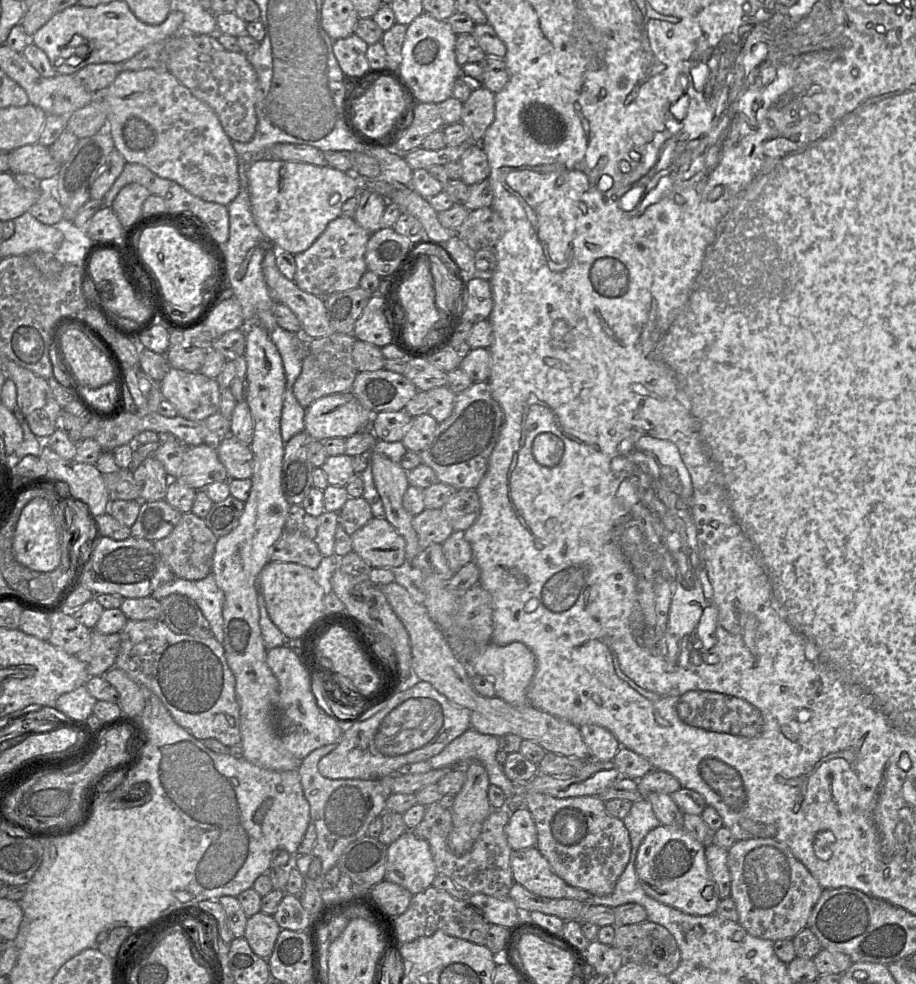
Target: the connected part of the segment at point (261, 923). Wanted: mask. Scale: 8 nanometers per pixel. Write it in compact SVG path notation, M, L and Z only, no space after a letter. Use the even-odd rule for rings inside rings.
M260 911L248 917L244 938L256 955L268 959L281 930L273 916Z

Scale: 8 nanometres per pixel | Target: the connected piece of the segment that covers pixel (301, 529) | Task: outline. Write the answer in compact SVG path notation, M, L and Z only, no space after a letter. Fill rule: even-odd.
M291 506L282 534L272 549L270 561L292 562L315 570L323 559L316 544L318 517Z

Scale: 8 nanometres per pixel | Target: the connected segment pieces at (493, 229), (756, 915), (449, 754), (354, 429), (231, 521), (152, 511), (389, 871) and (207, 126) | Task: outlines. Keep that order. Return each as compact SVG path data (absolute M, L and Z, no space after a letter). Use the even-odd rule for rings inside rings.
M485 207L470 211L457 235L475 252L494 248L504 233L504 222L492 208Z
M774 838L736 840L728 850L727 864L738 923L750 935L775 942L793 939L807 926L823 889L786 843Z
M468 729L441 753L427 761L432 769L446 766L465 767L471 761L479 761L488 773L490 784L501 788L508 798L514 793L516 785L506 777L503 765L497 762L496 753L498 751L498 737Z
M351 391L331 394L305 409L304 430L317 441L348 438L369 429L373 416Z
M230 495L224 501L213 504L205 523L217 538L225 536L238 525L244 507L244 502Z
M165 499L141 502L131 536L156 541L167 537L180 521L182 514Z
M407 830L398 840L388 846L385 880L407 889L412 895L433 886L438 873L428 842Z
M165 67L139 71L122 70L106 88L107 129L114 147L126 163L147 167L161 178L172 180L192 195L208 202L228 206L239 193L239 158L218 116L204 101L198 99Z

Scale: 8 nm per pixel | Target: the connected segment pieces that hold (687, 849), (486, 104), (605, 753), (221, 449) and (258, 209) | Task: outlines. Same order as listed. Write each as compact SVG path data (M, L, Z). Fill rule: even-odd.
M659 825L651 830L640 844L635 862L637 877L644 891L657 901L689 915L716 914L720 902L719 890L709 871L705 848L684 828ZM708 886L714 890L710 900L702 896Z
M485 87L473 90L463 103L461 122L468 130L471 143L480 143L495 117L495 94Z
M585 724L579 729L589 749L591 760L611 761L621 748L617 738L604 727L595 724Z
M227 436L215 445L218 457L224 465L228 479L248 479L253 473L253 454L249 445L234 436Z
M262 159L248 165L247 177L256 225L274 248L293 255L307 250L327 225L340 217L345 201L361 190L361 180L353 172L279 159Z

